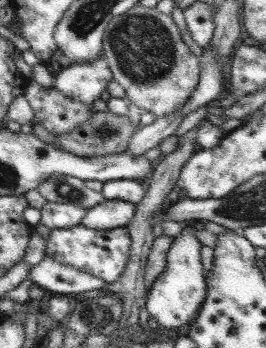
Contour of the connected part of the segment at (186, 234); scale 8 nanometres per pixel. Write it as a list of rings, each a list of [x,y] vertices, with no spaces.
[[[196,222],[182,224],[179,235],[173,238],[166,252],[166,267],[145,293],[144,306],[150,317],[156,319],[157,325],[164,329],[176,329],[180,325],[191,323],[190,319],[198,315],[198,310],[206,297],[206,276],[200,264],[201,244],[195,237]]]

